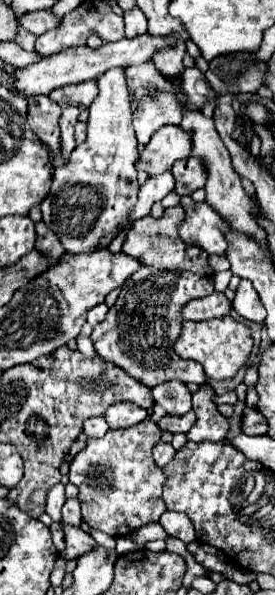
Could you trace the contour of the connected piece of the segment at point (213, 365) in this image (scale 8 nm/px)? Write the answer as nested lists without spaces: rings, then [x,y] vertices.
[[[231,315],[223,319],[211,319],[211,321],[183,321],[183,331],[181,337],[177,339],[175,351],[181,359],[193,359],[203,365],[207,379],[213,381],[225,381],[235,377],[235,373],[247,365],[249,355],[253,347],[253,337],[251,329],[243,325],[241,321],[235,321]]]

